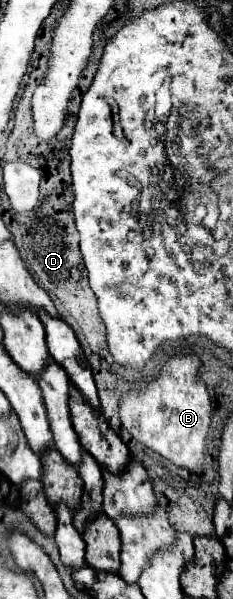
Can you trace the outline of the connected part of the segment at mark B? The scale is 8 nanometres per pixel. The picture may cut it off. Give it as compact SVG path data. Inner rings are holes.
M195 356L171 358L157 380L153 380L145 392L131 392L121 400L119 414L123 426L141 444L171 460L173 464L195 472L207 464L207 444L211 428L211 400L205 384L197 378L199 360Z

